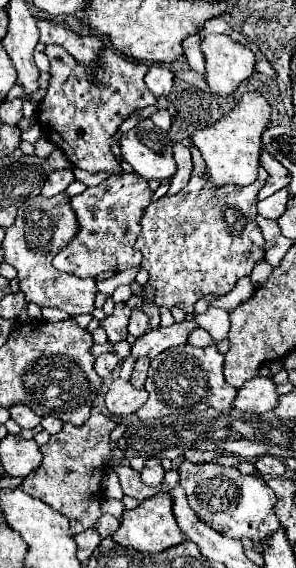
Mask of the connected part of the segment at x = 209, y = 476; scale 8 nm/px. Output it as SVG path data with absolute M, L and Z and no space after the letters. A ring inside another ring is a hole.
M183 460L179 464L181 474L181 486L185 488L187 500L193 508L193 512L211 528L215 528L221 534L227 534L231 538L251 538L257 540L255 550L261 552L259 542L267 538L271 532L279 528L279 520L275 518L275 494L271 494L271 488L265 484L263 476L247 476L241 474L237 468L227 468L217 462L203 462L193 464Z

